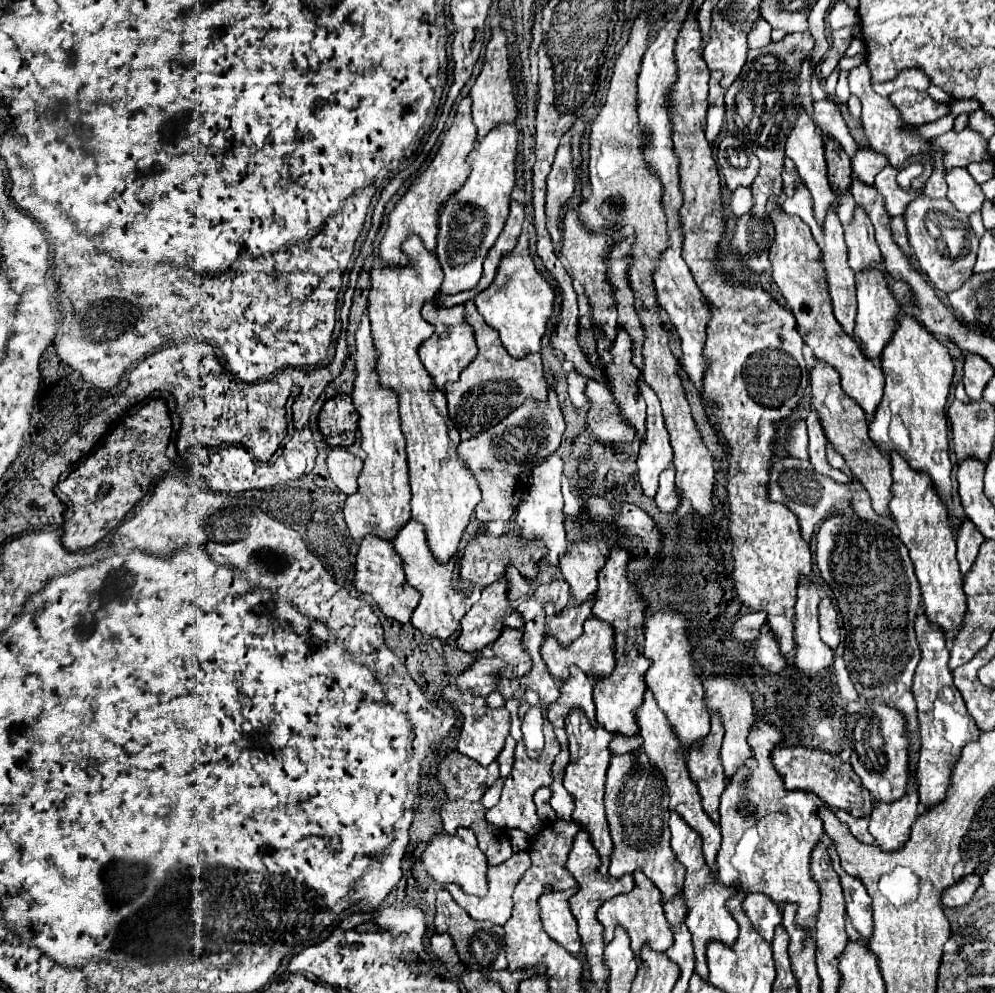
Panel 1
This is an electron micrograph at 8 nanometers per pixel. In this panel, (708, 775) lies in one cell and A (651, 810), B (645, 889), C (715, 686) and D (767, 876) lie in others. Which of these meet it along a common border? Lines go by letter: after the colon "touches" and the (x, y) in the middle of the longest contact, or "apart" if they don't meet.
A: apart
B: apart
C: touches (721, 744)
D: touches (719, 802)

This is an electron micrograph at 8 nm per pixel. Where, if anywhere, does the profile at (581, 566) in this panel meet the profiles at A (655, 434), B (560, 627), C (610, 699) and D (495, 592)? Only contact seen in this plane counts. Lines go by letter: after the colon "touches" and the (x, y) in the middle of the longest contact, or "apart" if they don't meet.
A: apart
B: touches (585, 600)
C: touches (597, 578)
D: apart

